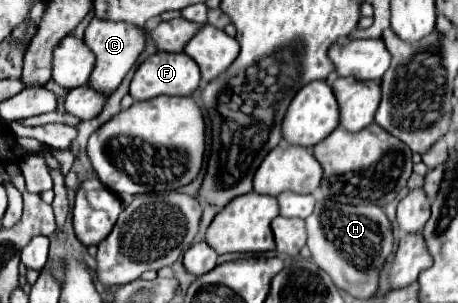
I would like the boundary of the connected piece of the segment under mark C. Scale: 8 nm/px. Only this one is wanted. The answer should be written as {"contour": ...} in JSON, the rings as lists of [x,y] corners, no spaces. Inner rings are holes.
{"contour":[[[94,17],[92,23],[88,25],[86,33],[84,33],[84,43],[88,45],[88,49],[96,57],[96,63],[94,63],[94,69],[90,73],[88,85],[94,91],[100,91],[104,97],[108,97],[108,95],[112,95],[112,91],[118,89],[124,75],[134,67],[138,55],[144,49],[146,37],[144,37],[144,31],[138,29],[138,27],[128,27],[126,23],[108,23],[108,21],[102,21],[102,19]]]}

